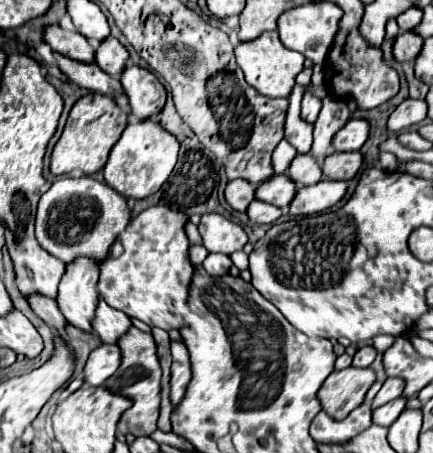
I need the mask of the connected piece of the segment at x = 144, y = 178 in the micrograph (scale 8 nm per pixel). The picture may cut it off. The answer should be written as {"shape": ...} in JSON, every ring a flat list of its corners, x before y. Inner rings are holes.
{"shape":[[155,118,131,122,109,154,109,160,103,168,105,182,121,196,129,198,145,198,149,194,155,194,173,172,177,164,177,152,179,152,177,138,171,136,171,132,163,130,163,126]]}

